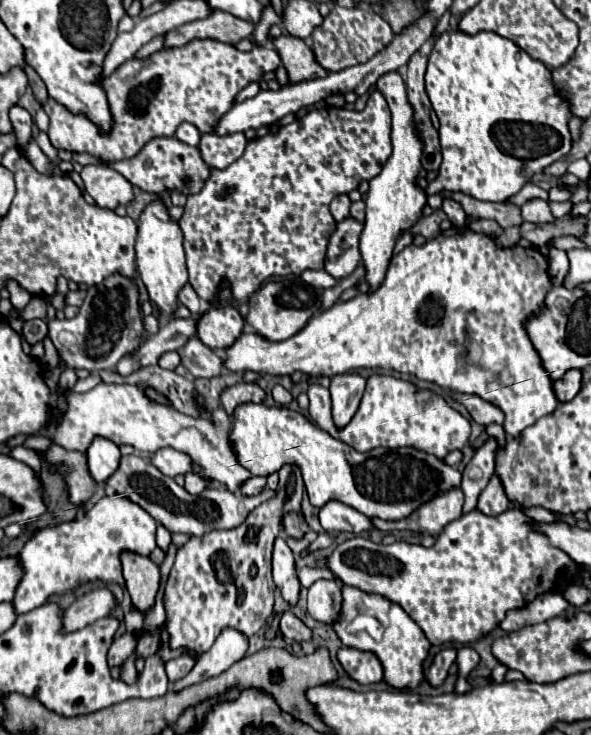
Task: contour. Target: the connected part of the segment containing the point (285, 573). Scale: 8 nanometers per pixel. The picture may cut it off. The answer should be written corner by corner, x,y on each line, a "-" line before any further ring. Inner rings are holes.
277,536
275,538
271,566
273,566
273,580
281,588
283,598
289,604
295,604
297,598
299,598
301,584
299,584
297,574
295,574
295,558
293,558
293,552
285,544
285,538
283,536

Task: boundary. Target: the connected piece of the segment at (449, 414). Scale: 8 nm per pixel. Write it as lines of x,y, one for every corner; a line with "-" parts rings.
383,374
369,376
361,402
363,414
355,414
351,422
341,430
335,428
333,424
329,390
319,384
311,384
307,396
309,396
309,414
315,420
315,424
321,430
329,432
333,438
343,440
345,444
357,448
359,452
367,452
377,446
385,446
385,448
413,446
413,448
421,448
423,452
435,454
437,458
445,458
451,450
461,450
471,434
469,420
461,416
455,408
451,408
445,402
445,398
441,398
433,390
423,390
409,380
401,380
393,376
383,376

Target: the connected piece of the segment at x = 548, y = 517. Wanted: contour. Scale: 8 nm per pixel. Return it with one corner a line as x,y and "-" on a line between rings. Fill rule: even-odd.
531,508
531,510
523,510
525,514
533,516
533,520
537,522
543,522
543,524
555,524
555,522
561,522
561,518
557,518
555,514
551,514
549,510
545,508

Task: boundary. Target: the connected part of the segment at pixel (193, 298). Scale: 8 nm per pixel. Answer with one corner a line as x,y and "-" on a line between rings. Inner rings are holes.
189,284
179,292
179,302
183,306
187,306
191,312
201,312
201,300
199,300
199,296
193,292
193,288

